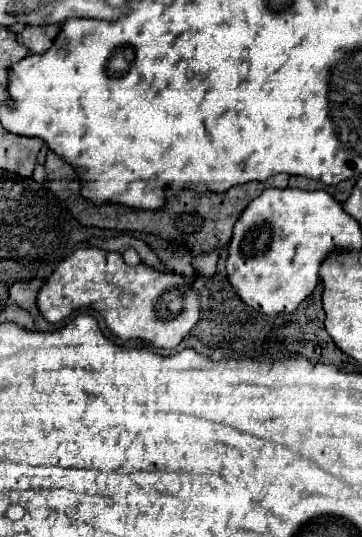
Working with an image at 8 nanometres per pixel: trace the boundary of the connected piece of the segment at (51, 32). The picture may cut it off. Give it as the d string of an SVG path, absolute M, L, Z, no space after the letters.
M30 25L22 33L18 33L18 43L28 47L30 53L44 53L52 47L56 35L60 33L62 25Z

